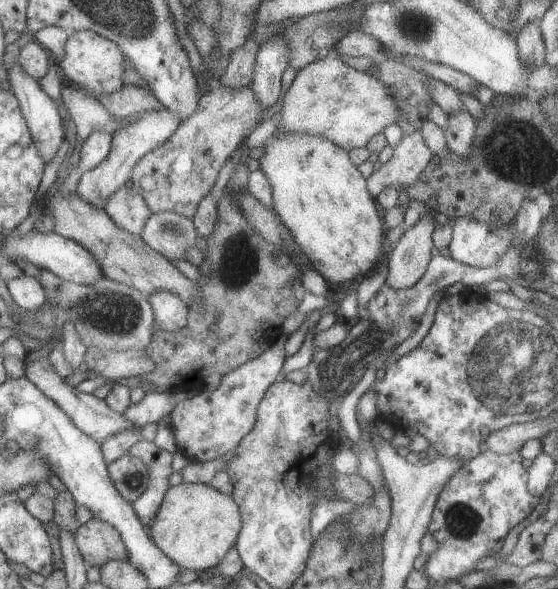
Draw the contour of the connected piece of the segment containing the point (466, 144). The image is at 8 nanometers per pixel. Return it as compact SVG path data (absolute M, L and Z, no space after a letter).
M469 111L455 112L449 116L449 128L444 130L447 146L457 156L467 158L475 142L475 132L477 132L476 121Z

